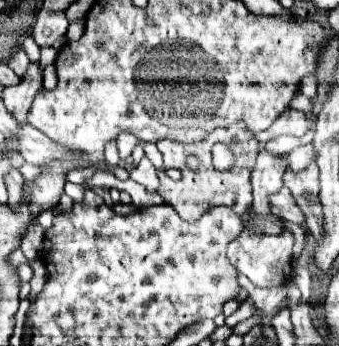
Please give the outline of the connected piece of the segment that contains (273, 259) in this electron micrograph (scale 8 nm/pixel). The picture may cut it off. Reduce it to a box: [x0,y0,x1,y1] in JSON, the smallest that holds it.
[227,229,295,287]

